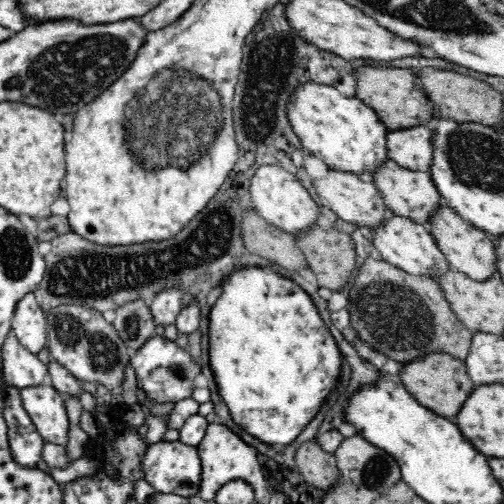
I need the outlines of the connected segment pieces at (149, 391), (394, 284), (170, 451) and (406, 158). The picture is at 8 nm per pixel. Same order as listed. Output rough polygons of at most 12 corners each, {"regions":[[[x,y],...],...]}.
{"regions":[[[158,336],[133,351],[150,402],[190,397],[201,372],[188,351]],[[366,256],[345,306],[371,348],[403,363],[471,329],[437,280]],[[160,440],[138,465],[157,492],[198,495],[195,446]],[[431,127],[384,132],[386,158],[410,170],[430,168]]]}

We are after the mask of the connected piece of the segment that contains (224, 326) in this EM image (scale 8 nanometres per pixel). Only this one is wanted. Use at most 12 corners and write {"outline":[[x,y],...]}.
{"outline":[[227,273],[208,360],[234,424],[290,444],[340,373],[310,293]]}

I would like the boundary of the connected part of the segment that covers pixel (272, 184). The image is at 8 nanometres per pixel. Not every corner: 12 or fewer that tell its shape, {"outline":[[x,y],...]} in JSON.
{"outline":[[262,164],[250,202],[288,233],[310,227],[319,207],[297,176]]}

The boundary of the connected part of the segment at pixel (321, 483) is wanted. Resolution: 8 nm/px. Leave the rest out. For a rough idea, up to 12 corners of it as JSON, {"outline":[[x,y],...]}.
{"outline":[[317,437],[294,450],[295,468],[309,484],[336,483],[335,454]]}

